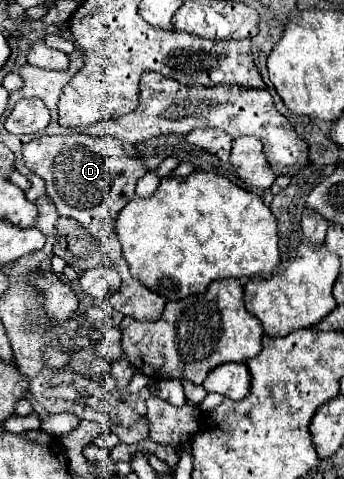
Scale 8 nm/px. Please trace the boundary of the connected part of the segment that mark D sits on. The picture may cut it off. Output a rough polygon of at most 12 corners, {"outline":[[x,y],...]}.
{"outline":[[36,137],[24,165],[58,215],[116,237],[146,163],[120,141]]}

